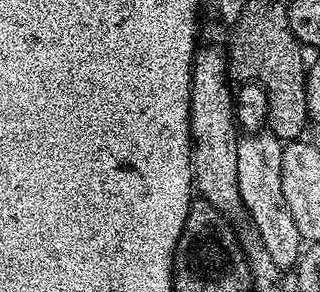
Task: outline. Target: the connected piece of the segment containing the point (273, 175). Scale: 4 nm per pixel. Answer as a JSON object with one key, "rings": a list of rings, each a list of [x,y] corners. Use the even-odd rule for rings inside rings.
{"rings":[[[269,130],[243,135],[238,142],[236,170],[247,217],[253,220],[256,230],[260,230],[260,239],[268,255],[276,261],[276,266],[290,270],[303,255],[304,241],[300,230],[296,230],[296,222],[292,222],[292,210],[288,210],[288,202],[284,202],[284,190],[280,186],[283,147],[283,141]]]}

